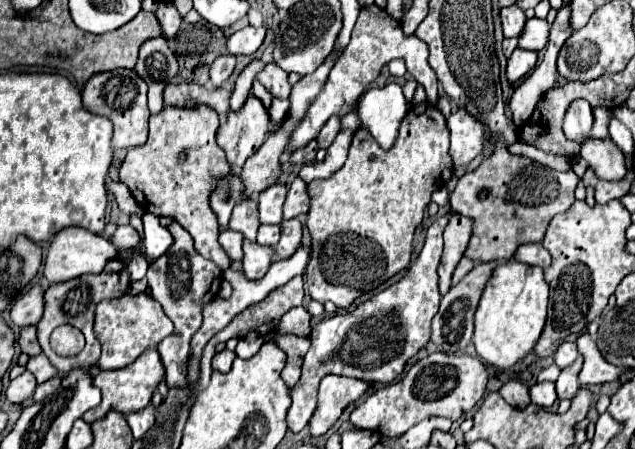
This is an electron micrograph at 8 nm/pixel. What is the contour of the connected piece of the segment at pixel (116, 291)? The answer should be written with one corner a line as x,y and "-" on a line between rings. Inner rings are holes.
111,259
109,265
105,267
105,271
101,271
101,273
95,273
95,275
87,273
87,275
81,275
77,279
69,279
69,281
57,283
57,285
49,285
49,289
45,291
45,313
43,313
43,319
37,323
37,337
39,337
39,345
41,345
43,353
59,369
59,375
65,375
71,367
77,367
77,365
85,365
85,367
97,365
99,355
101,355
101,345
99,345
97,337
93,333
93,315
95,315
95,307
97,307
99,301
121,297
129,291
131,283
123,281
121,269
123,269
123,263
119,259
-
65,323
81,329
81,333
87,339
85,349
75,357
57,357
57,353
51,351
51,347
49,347
51,331
59,325
65,325

